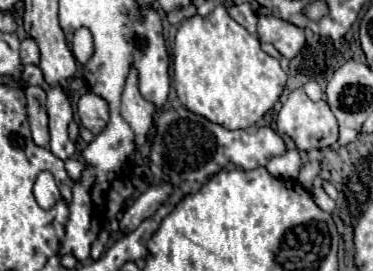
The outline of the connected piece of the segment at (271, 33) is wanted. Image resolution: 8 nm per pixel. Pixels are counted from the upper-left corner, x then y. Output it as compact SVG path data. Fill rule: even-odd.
M261 16L259 18L257 36L261 42L273 44L281 52L281 56L285 56L287 60L293 60L305 46L303 30L285 22L285 20L279 20L275 16Z

